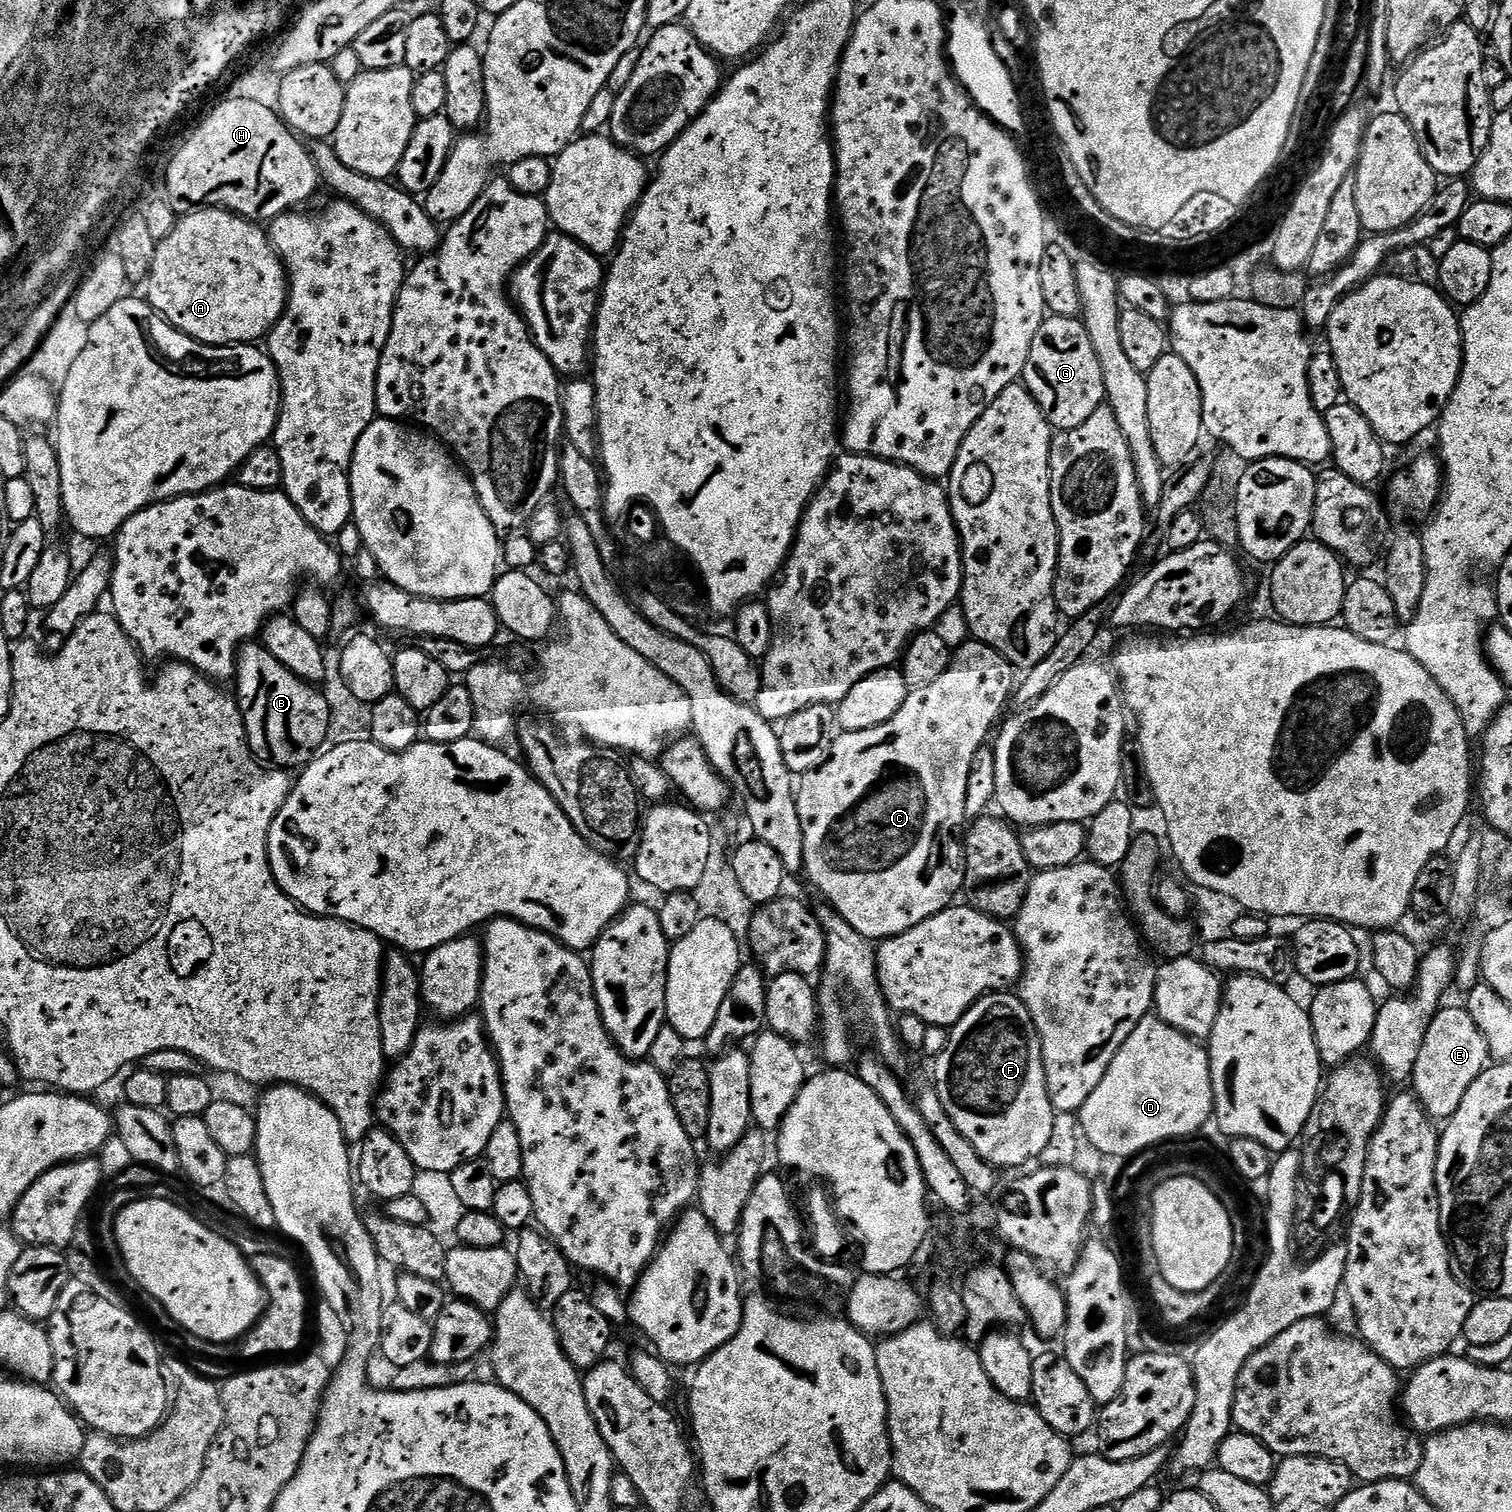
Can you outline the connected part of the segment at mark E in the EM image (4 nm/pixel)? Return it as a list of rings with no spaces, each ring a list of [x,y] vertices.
[[[1441,1007],[1430,1022],[1430,1030],[1426,1030],[1426,1042],[1422,1042],[1422,1050],[1418,1054],[1418,1062],[1414,1062],[1410,1081],[1416,1099],[1436,1122],[1446,1122],[1456,1113],[1458,1106],[1462,1106],[1462,1098],[1466,1098],[1466,1090],[1474,1086],[1474,1078],[1482,1075],[1490,1064],[1486,1038],[1482,1030],[1474,1026],[1474,1018],[1470,1018],[1467,1007],[1448,1007]]]

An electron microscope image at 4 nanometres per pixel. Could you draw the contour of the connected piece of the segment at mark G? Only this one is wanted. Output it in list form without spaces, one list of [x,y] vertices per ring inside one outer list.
[[[1045,315],[1034,342],[1030,342],[1030,358],[1026,358],[1022,383],[1053,429],[1062,432],[1082,426],[1105,403],[1102,366],[1098,366],[1083,319]]]

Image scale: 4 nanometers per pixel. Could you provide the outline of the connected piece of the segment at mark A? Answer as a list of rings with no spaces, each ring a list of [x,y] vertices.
[[[197,208],[181,215],[174,230],[157,243],[147,288],[146,299],[163,320],[169,320],[178,331],[198,342],[227,348],[234,344],[256,344],[267,337],[288,304],[290,281],[267,231],[259,223],[237,216],[227,208]]]

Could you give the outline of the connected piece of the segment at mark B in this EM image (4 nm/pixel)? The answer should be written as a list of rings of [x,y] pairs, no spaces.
[[[249,642],[241,646],[240,653],[236,656],[235,684],[234,696],[244,719],[248,748],[261,764],[277,770],[300,770],[325,747],[332,712],[323,691],[286,670],[286,666],[282,666],[282,662],[278,662],[278,658],[274,658],[274,654],[270,654],[270,650],[266,650],[263,643]]]

